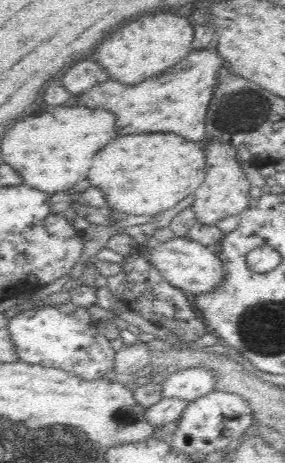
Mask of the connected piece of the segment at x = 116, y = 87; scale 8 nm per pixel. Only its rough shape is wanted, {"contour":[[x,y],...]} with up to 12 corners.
{"contour":[[192,51],[138,85],[106,81],[78,105],[110,109],[118,133],[206,141],[204,117],[228,67]]}

